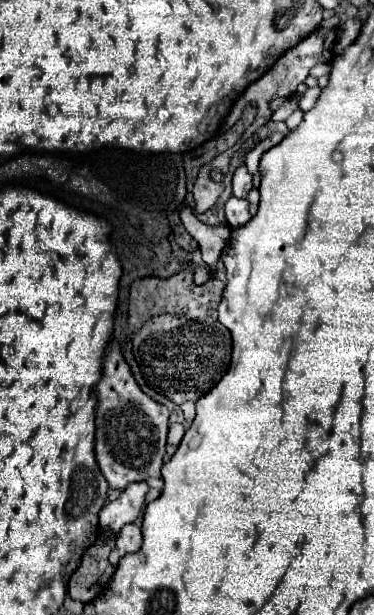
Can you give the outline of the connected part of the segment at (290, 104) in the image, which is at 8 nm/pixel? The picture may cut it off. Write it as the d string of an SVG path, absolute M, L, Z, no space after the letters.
M295 94L295 96L287 98L287 100L275 110L275 114L271 116L271 120L275 120L275 122L277 122L277 120L285 120L285 118L287 118L291 112L295 112L297 108L299 108L299 96Z

